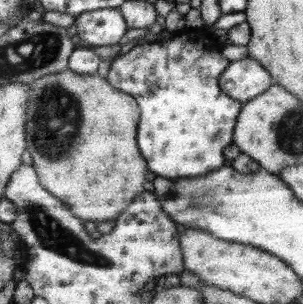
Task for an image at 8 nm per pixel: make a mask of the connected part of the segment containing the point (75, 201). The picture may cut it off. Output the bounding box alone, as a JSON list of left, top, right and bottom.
[28,68,146,224]

